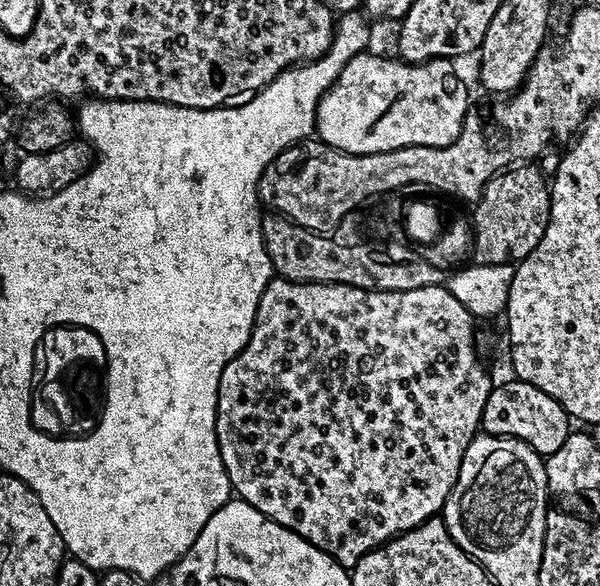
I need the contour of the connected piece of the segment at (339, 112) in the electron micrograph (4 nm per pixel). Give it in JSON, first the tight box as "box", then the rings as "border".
{"box":[315,50,468,154],"border":[[[365,50],[350,58],[338,78],[320,97],[316,111],[315,135],[324,143],[346,154],[378,154],[386,150],[426,146],[445,148],[458,138],[468,112],[468,88],[456,73],[452,60],[427,60],[424,64],[410,64],[406,60],[375,56]]]}

